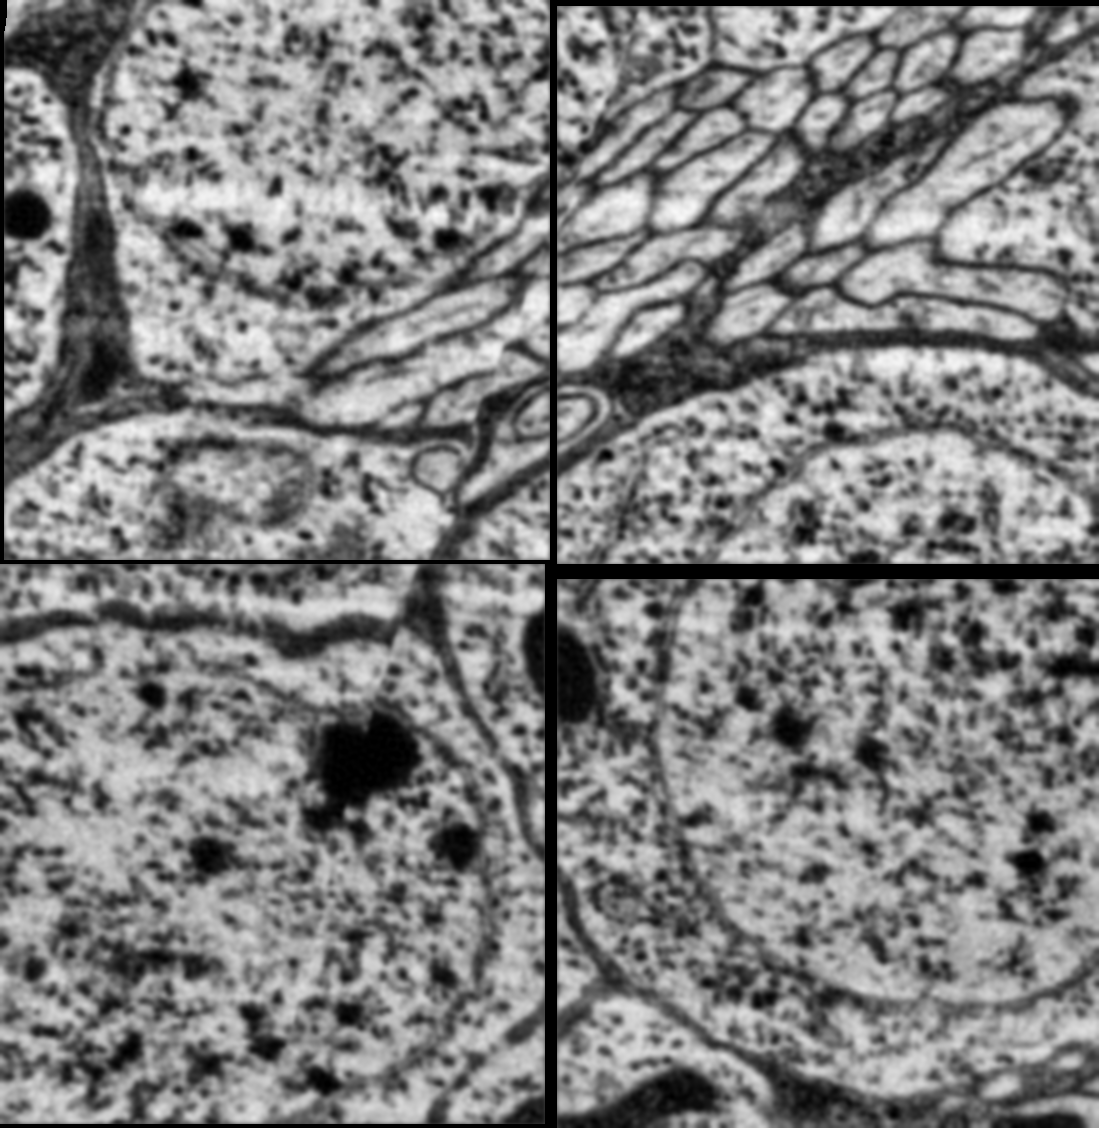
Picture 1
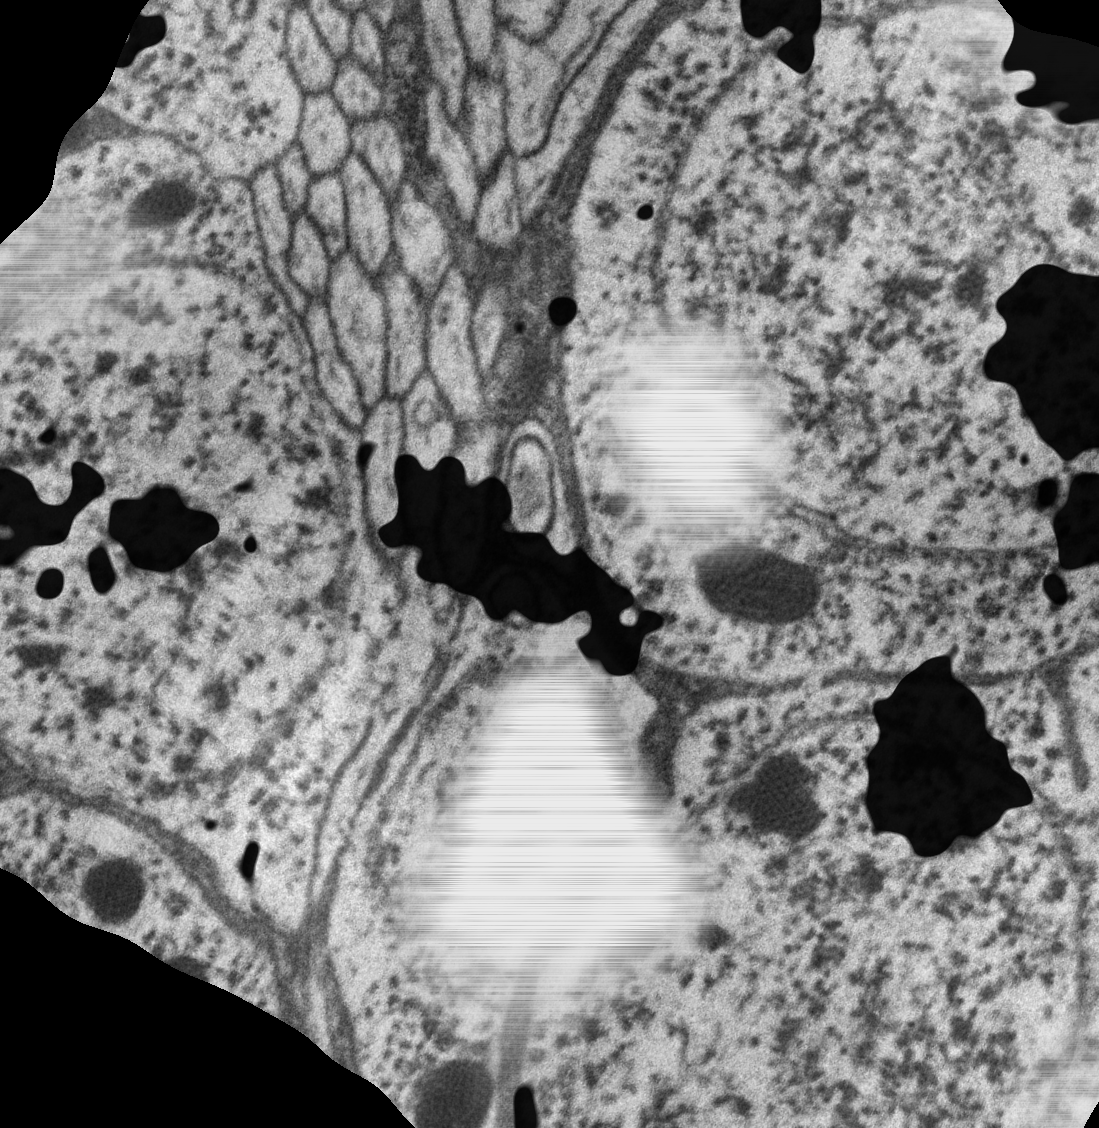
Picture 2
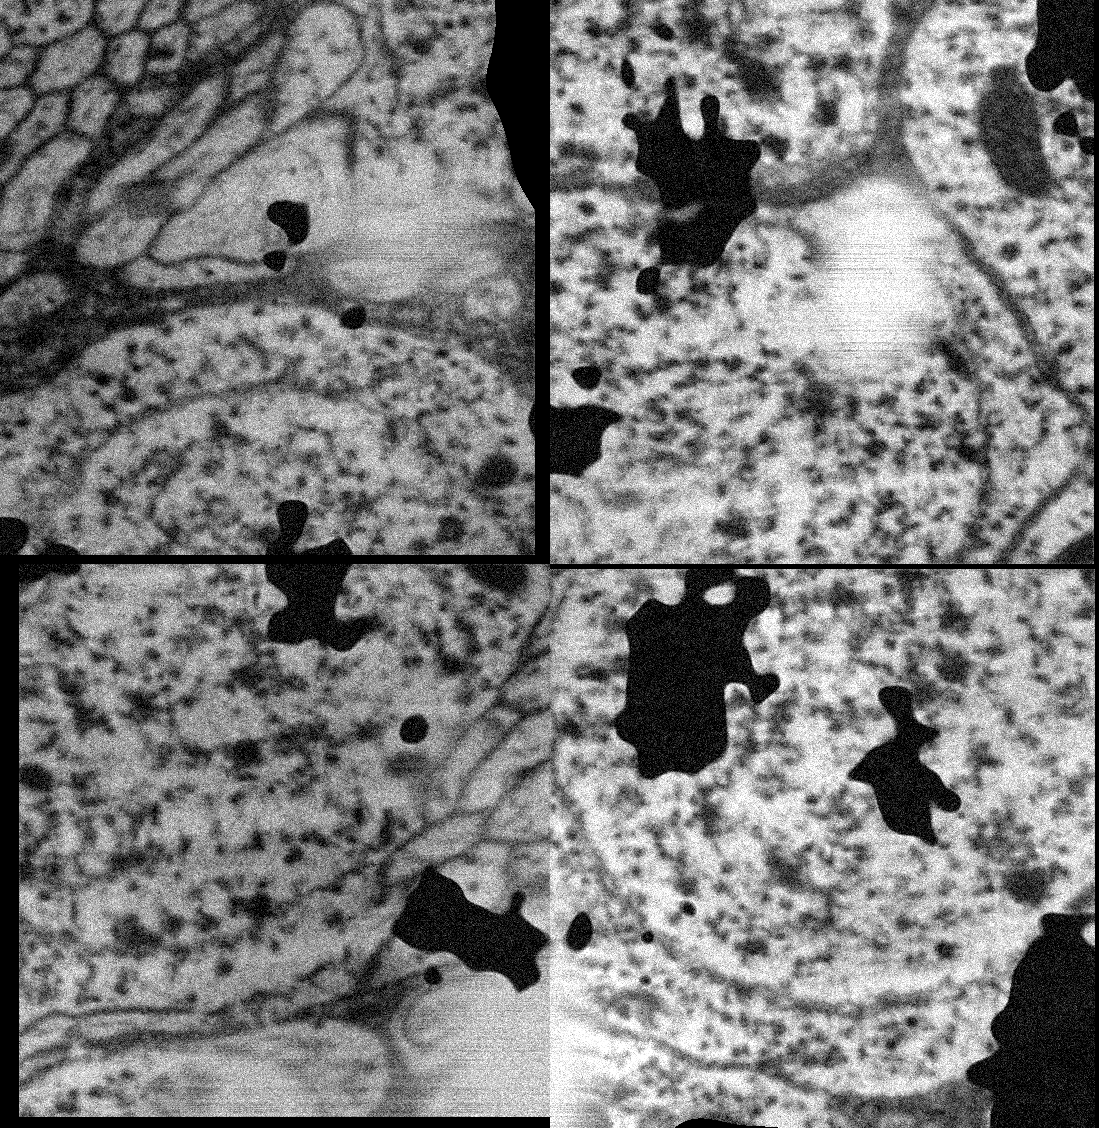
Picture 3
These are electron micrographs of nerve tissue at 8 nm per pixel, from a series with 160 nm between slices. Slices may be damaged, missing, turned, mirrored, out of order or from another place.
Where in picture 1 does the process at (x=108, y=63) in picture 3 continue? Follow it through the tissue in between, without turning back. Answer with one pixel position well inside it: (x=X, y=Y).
(x=813, y=130)

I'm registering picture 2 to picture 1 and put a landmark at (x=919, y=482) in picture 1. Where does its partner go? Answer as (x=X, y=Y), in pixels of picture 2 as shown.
(x=735, y=185)

